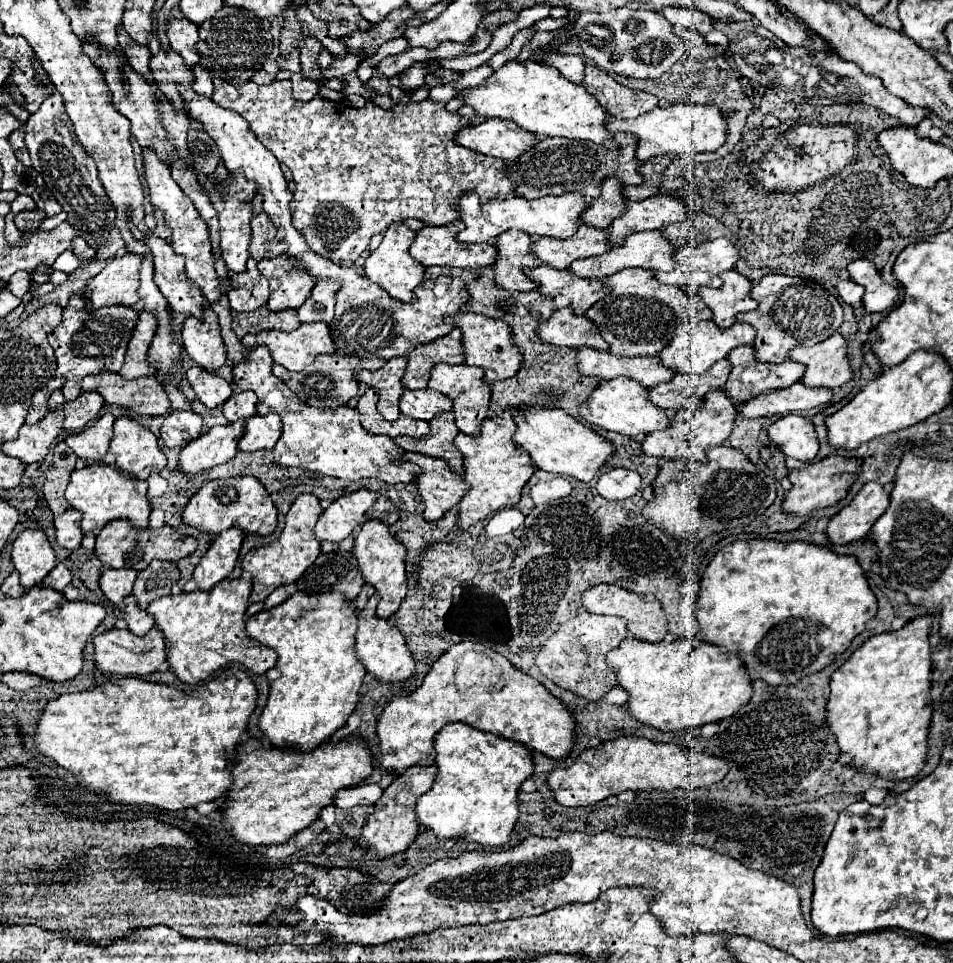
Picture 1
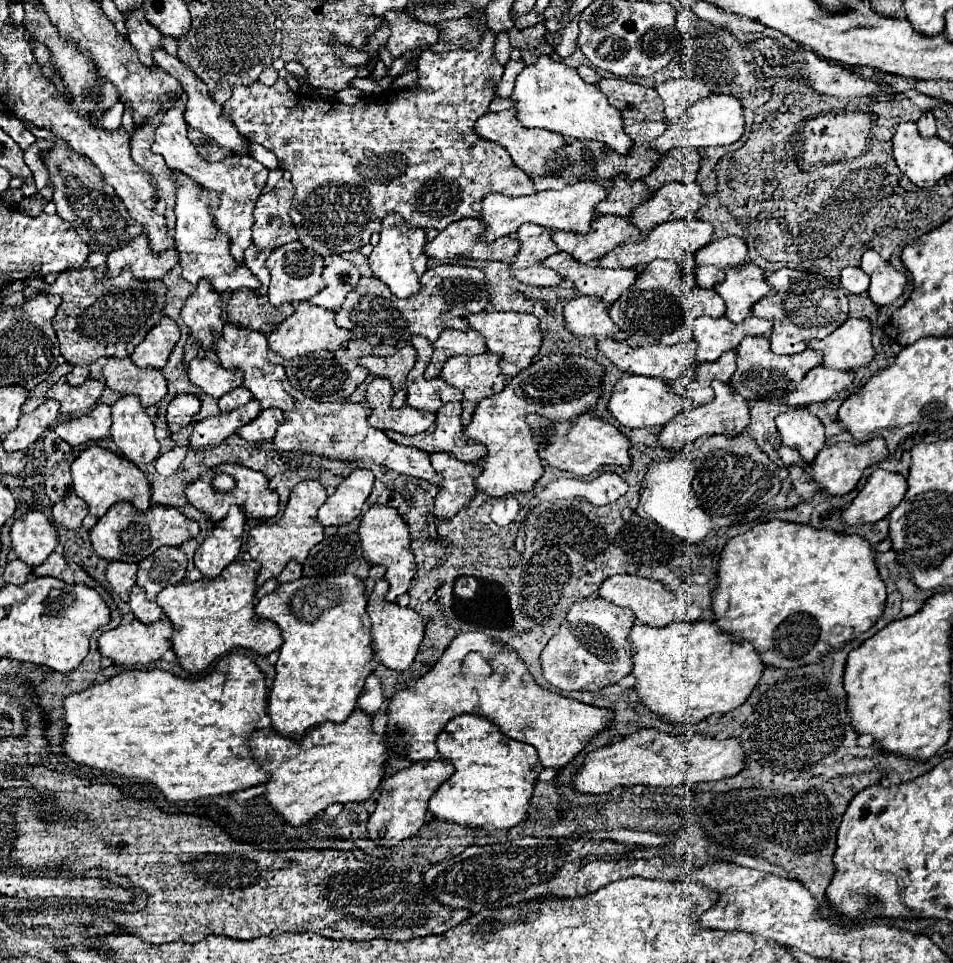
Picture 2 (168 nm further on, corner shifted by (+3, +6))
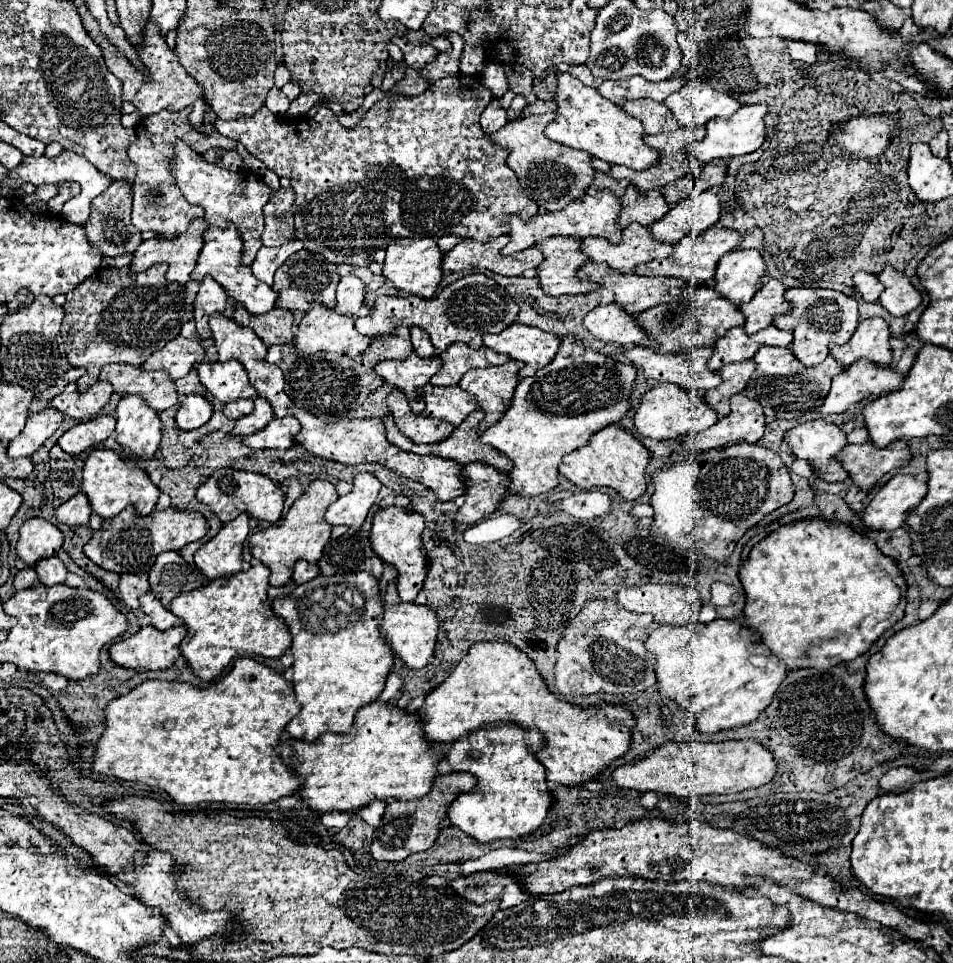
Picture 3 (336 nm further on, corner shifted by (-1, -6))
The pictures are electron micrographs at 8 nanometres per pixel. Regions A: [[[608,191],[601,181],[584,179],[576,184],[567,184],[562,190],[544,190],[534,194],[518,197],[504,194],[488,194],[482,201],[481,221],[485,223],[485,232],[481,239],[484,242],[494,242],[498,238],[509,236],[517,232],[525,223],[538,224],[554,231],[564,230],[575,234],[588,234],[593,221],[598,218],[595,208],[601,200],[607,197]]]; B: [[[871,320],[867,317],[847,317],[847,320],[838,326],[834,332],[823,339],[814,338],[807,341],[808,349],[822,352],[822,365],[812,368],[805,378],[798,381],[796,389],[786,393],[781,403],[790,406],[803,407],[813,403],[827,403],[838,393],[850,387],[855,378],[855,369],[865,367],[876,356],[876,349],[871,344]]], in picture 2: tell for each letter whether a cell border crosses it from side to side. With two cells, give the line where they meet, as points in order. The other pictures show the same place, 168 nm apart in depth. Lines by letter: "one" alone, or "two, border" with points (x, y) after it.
A: one
B: two, border (822, 365), (841, 370), (854, 369)

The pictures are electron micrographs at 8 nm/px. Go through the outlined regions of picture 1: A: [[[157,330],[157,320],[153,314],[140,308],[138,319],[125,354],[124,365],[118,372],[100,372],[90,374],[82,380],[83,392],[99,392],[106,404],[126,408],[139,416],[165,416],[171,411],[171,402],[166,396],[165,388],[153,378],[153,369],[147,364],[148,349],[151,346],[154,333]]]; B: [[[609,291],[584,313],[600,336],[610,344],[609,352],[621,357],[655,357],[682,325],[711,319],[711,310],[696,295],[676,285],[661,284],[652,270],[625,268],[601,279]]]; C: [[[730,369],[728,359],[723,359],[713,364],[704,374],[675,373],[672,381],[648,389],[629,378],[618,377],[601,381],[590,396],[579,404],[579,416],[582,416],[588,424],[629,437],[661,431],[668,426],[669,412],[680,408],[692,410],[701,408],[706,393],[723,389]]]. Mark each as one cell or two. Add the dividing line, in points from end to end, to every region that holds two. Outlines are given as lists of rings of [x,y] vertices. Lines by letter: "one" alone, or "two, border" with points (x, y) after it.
A: two, border (116, 373), (119, 373), (126, 379), (149, 374), (151, 376)
B: one
C: two, border (647, 389), (646, 396), (655, 405), (668, 412)

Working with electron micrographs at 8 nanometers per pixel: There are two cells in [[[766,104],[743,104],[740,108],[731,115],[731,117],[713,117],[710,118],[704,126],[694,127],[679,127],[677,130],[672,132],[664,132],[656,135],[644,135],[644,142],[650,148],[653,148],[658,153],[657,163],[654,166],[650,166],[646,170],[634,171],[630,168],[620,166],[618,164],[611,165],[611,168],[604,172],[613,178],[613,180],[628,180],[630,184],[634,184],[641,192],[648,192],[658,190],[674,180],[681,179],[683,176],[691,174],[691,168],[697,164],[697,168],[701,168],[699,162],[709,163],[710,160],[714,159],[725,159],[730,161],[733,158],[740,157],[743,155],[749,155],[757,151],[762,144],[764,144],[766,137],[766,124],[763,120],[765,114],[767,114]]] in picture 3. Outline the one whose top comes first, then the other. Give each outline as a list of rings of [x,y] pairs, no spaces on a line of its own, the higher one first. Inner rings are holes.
[[[750,103],[740,106],[731,117],[710,118],[704,125],[705,137],[688,145],[690,156],[696,158],[698,162],[709,163],[714,159],[730,161],[733,158],[757,151],[765,141],[766,124],[763,117],[767,111],[766,104]]]
[[[704,126],[694,127],[679,127],[677,130],[672,132],[664,132],[656,135],[644,135],[644,142],[650,148],[653,148],[658,153],[657,163],[654,166],[650,166],[646,170],[634,171],[630,168],[620,166],[618,164],[611,165],[611,168],[604,172],[613,178],[613,180],[628,180],[630,184],[634,184],[641,192],[648,192],[658,190],[674,180],[681,179],[683,176],[691,174],[691,168],[697,164],[697,168],[701,168],[701,164],[696,158],[690,156],[688,145],[692,142],[700,141],[705,137]]]

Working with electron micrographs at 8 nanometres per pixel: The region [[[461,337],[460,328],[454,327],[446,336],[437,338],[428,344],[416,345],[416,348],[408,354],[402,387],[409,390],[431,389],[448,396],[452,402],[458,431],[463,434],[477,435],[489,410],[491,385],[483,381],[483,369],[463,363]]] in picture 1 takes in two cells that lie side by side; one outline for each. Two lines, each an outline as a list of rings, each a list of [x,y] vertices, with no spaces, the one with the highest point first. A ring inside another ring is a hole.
[[[454,327],[446,336],[428,344],[416,345],[416,348],[408,354],[402,387],[409,390],[427,389],[429,374],[433,366],[441,363],[453,365],[463,363],[461,337],[460,328]]]
[[[436,364],[431,369],[427,389],[436,390],[448,396],[453,406],[455,423],[459,432],[477,435],[482,421],[486,419],[491,399],[491,385],[483,381],[484,370],[477,366],[460,364]]]

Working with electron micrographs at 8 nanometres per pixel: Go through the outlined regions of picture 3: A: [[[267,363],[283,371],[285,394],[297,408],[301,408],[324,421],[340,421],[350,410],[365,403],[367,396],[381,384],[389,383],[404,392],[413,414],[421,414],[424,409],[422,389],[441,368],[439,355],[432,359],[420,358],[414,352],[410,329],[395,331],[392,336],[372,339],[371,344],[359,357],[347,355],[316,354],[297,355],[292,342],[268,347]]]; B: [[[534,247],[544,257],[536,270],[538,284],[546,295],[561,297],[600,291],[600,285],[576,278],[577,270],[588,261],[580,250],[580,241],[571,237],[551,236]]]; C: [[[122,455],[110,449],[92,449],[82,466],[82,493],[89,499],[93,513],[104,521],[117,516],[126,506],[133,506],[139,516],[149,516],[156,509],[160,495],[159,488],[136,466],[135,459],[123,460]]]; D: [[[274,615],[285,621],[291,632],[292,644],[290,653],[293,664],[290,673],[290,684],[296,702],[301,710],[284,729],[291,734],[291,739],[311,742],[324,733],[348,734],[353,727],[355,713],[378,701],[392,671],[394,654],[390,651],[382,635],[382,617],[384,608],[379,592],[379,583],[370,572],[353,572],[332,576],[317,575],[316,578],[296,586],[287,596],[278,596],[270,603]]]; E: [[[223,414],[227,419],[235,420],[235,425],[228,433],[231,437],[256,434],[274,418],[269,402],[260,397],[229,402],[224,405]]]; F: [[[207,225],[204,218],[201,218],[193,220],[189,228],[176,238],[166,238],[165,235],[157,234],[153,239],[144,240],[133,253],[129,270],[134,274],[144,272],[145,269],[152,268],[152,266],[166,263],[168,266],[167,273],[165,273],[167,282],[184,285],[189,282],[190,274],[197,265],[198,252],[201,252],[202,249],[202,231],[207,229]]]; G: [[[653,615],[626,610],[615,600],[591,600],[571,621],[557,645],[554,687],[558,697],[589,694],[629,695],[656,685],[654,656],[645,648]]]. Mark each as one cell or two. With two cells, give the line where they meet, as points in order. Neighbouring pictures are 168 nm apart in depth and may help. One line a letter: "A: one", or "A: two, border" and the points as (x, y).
A: two, border (413, 351), (402, 360), (382, 359), (375, 365), (374, 371), (384, 381)
B: one
C: one
D: one
E: two, border (254, 399), (251, 411), (235, 421)
F: one
G: one

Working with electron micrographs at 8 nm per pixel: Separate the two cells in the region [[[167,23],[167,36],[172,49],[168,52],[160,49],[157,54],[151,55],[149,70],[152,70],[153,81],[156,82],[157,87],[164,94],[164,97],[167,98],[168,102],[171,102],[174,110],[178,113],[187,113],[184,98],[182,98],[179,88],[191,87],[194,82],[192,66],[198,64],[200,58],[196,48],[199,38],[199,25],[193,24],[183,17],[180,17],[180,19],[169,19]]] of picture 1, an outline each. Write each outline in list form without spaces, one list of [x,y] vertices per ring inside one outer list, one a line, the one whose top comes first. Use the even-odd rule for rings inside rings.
[[[183,17],[169,19],[167,23],[167,36],[172,51],[180,54],[184,64],[192,69],[192,66],[199,63],[200,58],[196,48],[199,38],[199,25],[193,24]]]
[[[160,49],[157,54],[151,55],[149,70],[152,70],[153,81],[168,102],[171,102],[174,110],[178,113],[187,113],[179,88],[192,86],[194,72],[184,64],[180,54],[173,52],[172,49],[168,52]]]

